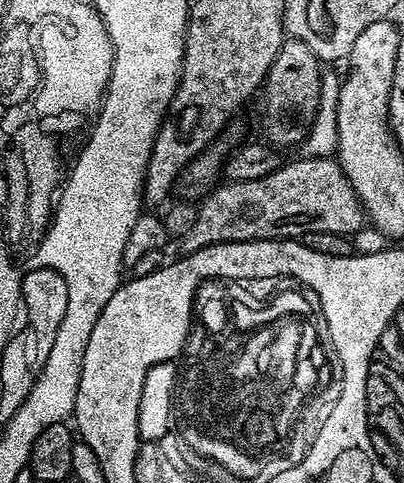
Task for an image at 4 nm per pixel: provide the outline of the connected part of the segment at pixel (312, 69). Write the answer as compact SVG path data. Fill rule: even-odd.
M294 39L284 40L277 59L269 67L263 78L259 101L259 125L263 128L262 140L280 151L287 151L290 145L298 146L311 130L317 115L319 102L319 74L321 62L305 47L305 43Z

